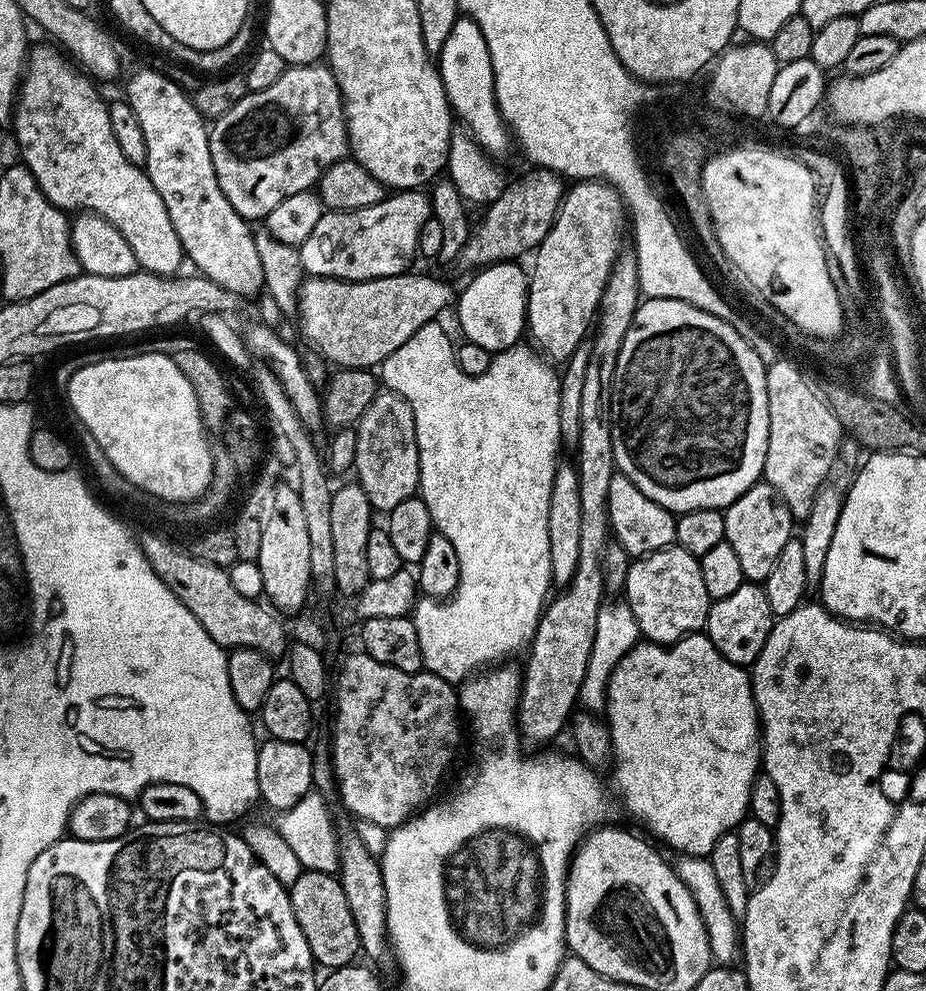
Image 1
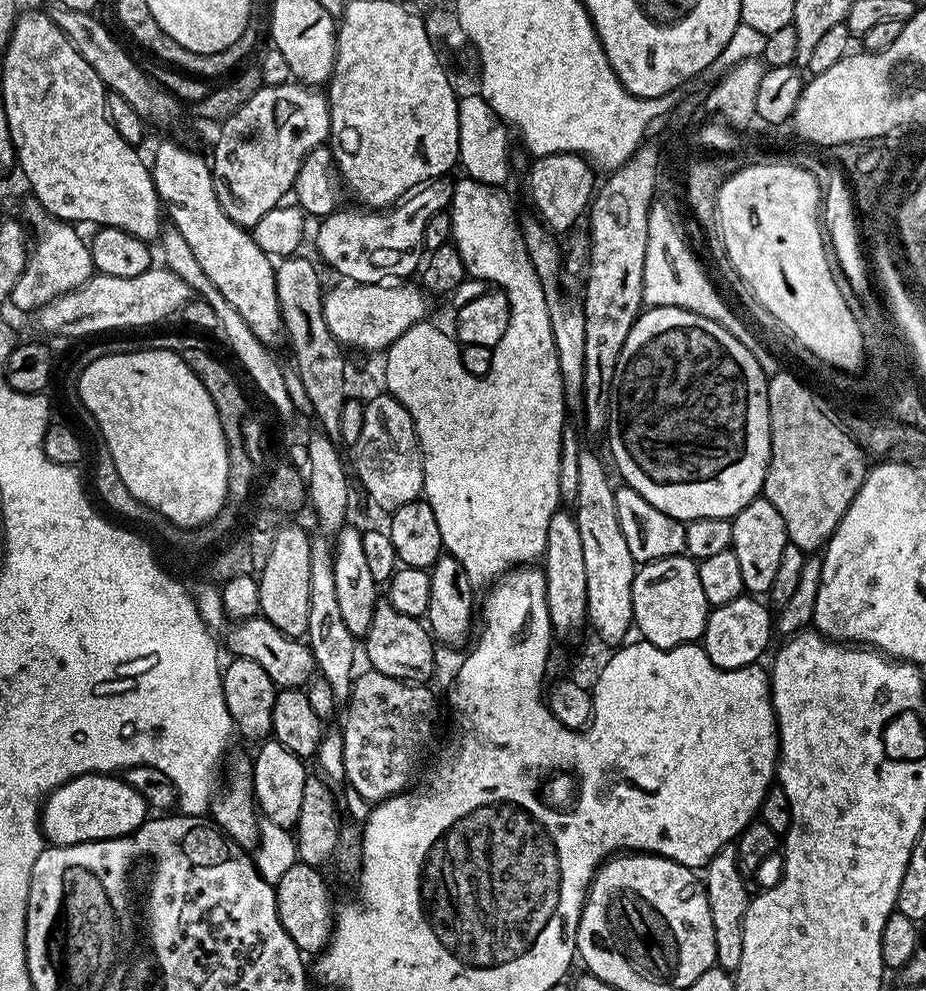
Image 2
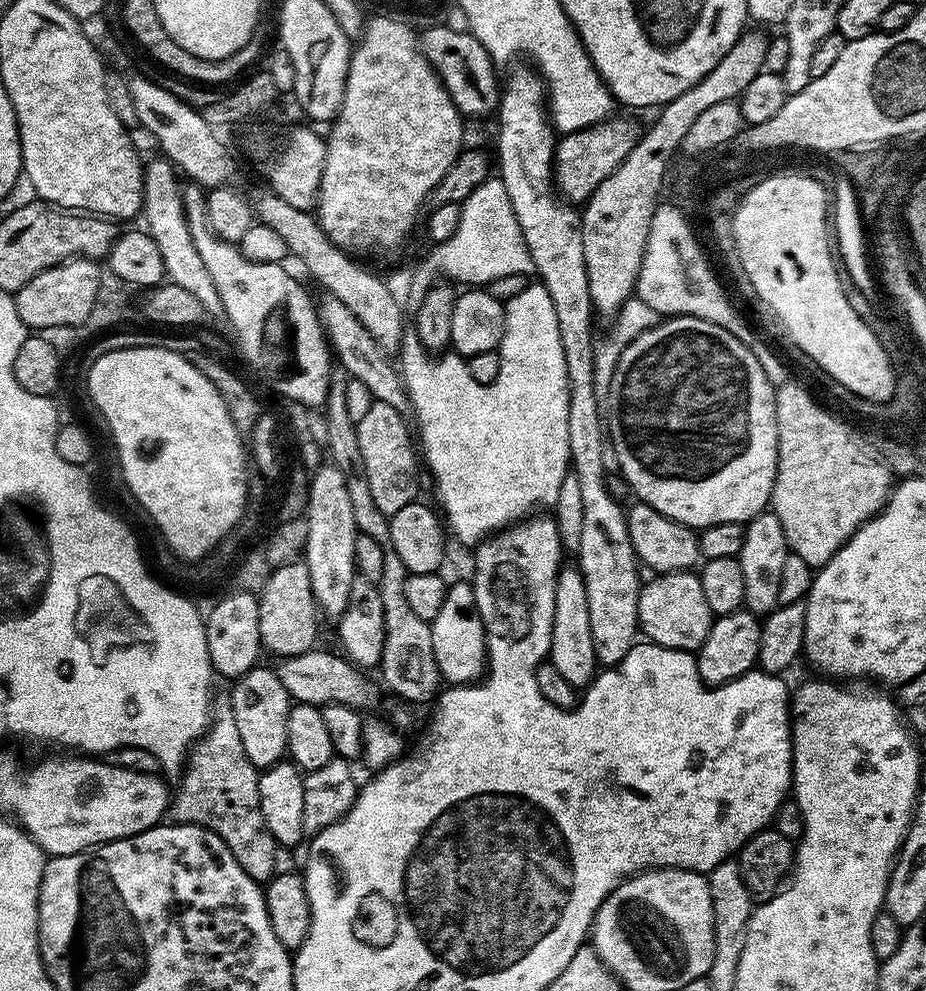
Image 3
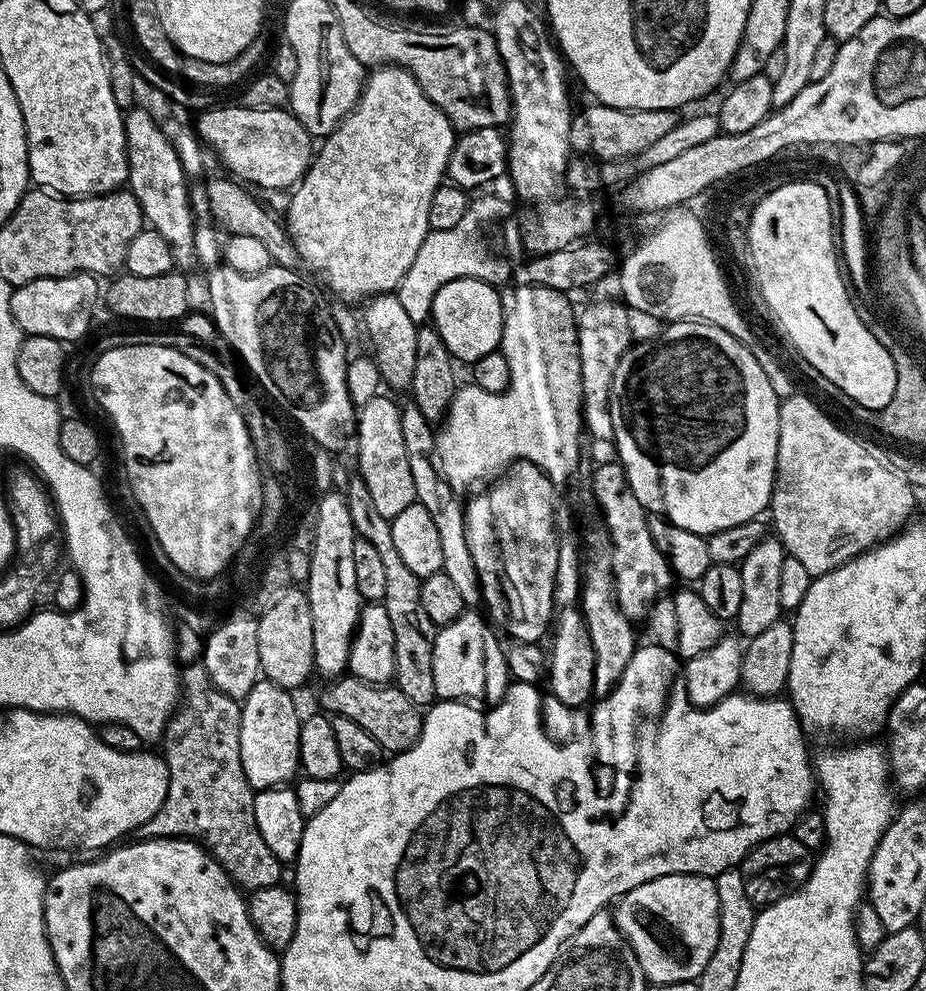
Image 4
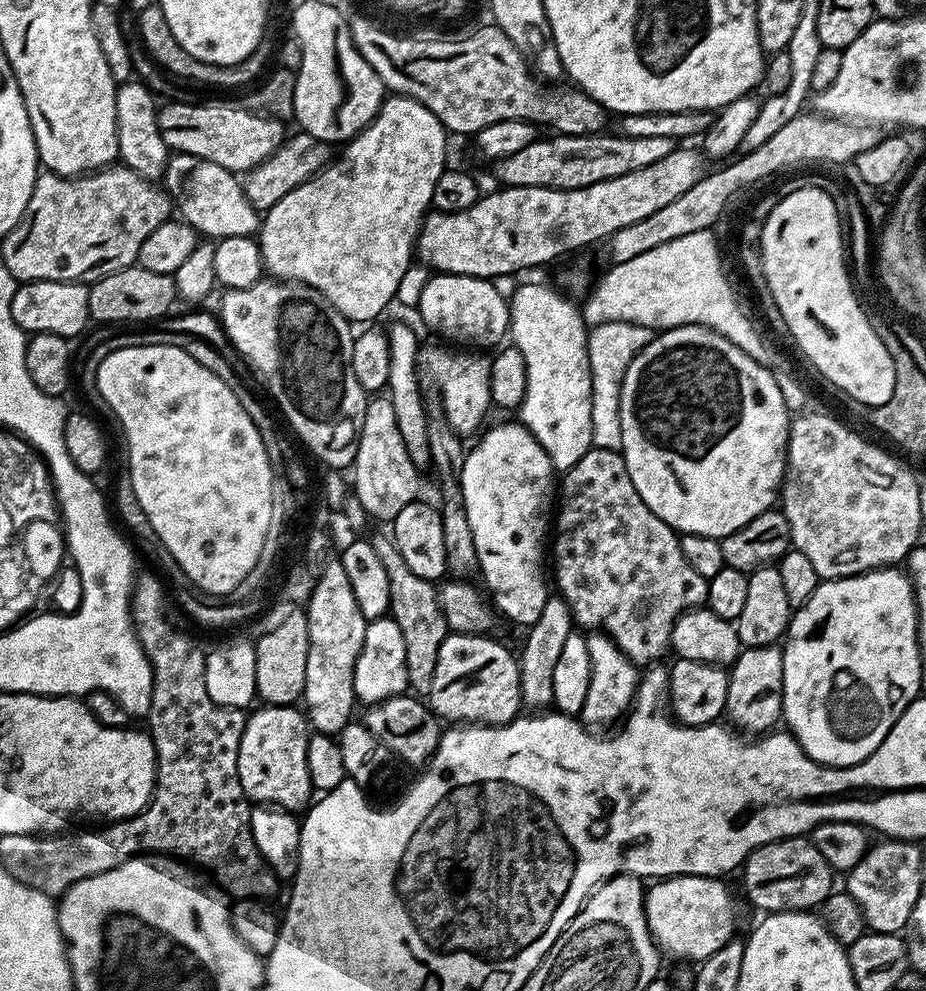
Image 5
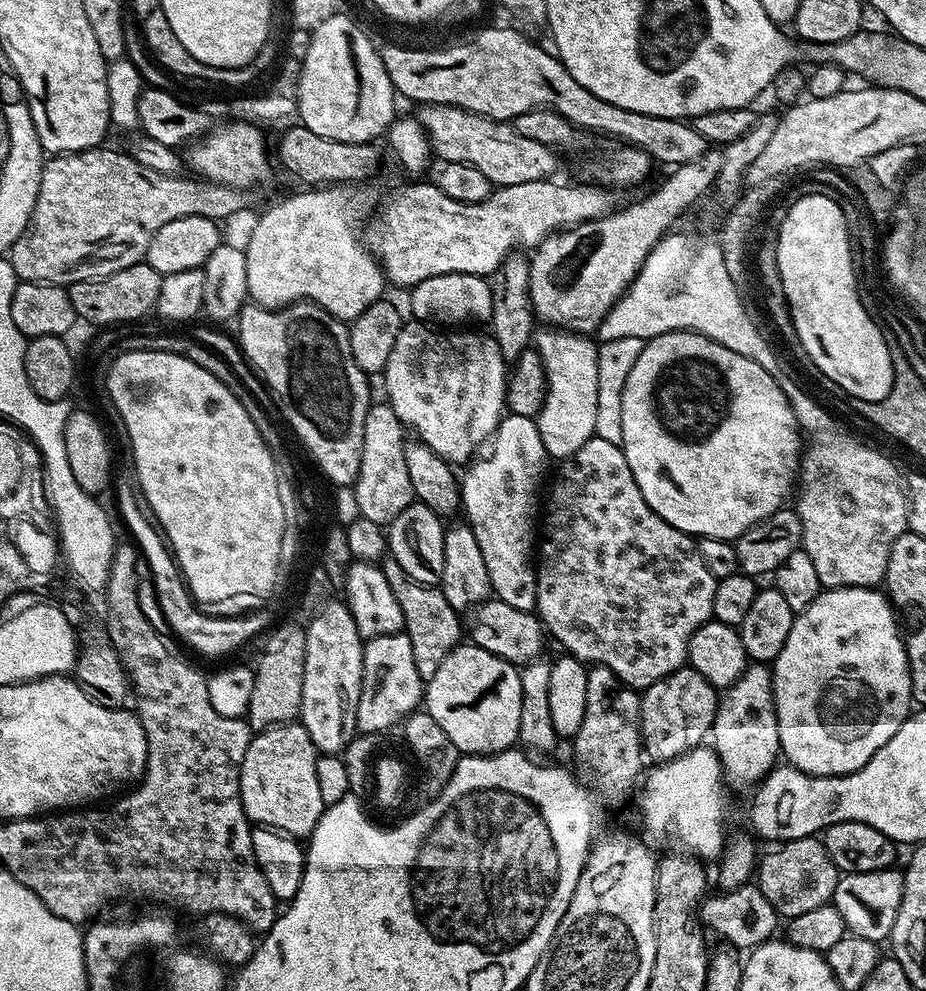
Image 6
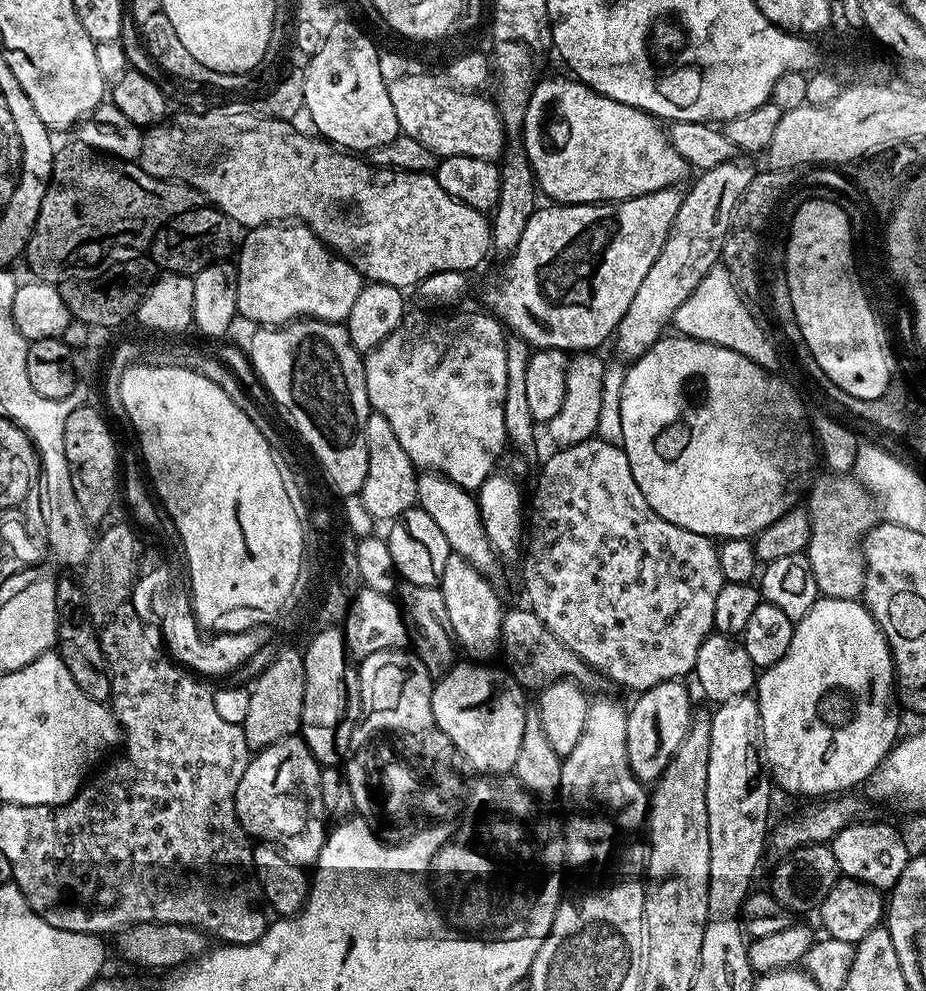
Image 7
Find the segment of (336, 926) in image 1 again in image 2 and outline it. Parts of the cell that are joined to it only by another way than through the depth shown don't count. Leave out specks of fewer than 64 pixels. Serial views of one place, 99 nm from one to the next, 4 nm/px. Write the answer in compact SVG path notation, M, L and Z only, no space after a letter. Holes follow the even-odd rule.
M297 862L275 884L278 918L286 934L290 934L290 942L298 946L301 954L319 954L328 947L332 938L334 923L334 904L332 908L332 892L324 881L323 871L314 865Z

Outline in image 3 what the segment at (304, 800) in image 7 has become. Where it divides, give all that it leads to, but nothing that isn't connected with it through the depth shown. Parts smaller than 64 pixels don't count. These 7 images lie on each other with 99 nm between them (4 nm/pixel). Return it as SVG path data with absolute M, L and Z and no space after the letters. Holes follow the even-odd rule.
M257 666L238 677L231 688L230 703L234 710L234 718L238 722L238 734L242 738L246 758L254 762L257 770L281 763L288 750L286 718L290 714L294 701L288 695L286 686L282 686L278 674L271 667Z

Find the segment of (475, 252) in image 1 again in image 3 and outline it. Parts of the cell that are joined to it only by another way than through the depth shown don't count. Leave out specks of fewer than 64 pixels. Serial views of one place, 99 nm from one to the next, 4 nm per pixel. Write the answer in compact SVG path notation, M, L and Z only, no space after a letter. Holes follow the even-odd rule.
M619 114L591 124L577 132L563 133L556 141L556 155L552 158L552 179L557 193L573 206L583 205L598 190L598 186L634 150L642 135L641 125Z

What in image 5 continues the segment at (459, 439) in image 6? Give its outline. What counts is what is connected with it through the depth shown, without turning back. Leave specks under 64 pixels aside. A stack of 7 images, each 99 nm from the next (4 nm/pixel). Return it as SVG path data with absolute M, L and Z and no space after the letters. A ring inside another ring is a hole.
M421 347L418 357L418 372L425 381L436 387L440 395L439 407L444 417L450 422L450 426L457 434L472 432L484 420L488 408L493 407L492 394L490 392L490 366L491 359L486 355L479 356L476 350L460 350L455 352L452 348L428 348Z

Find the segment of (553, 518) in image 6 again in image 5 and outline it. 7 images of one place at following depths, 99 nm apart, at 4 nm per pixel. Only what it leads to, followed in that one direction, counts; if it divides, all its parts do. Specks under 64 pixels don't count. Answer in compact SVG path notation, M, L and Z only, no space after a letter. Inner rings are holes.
M593 447L563 473L558 484L554 539L550 544L551 559L552 556L556 559L555 591L570 606L572 619L581 629L599 630L609 636L634 665L652 666L663 661L660 659L669 655L672 646L674 622L683 612L699 608L707 601L708 581L692 578L696 576L694 566L686 564L686 554L679 551L680 536L676 529L658 518L658 514L654 514L654 510L642 502L638 490L634 490L624 457L619 451ZM668 548L673 552L673 562L683 566L682 570L692 580L628 580L628 560L644 560L640 564L641 570L656 572L660 568L656 559L666 555Z

